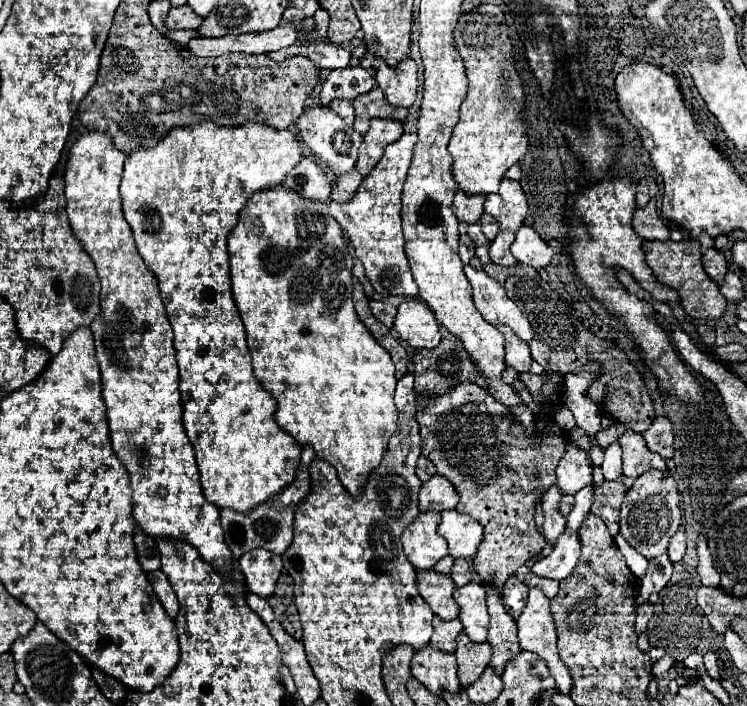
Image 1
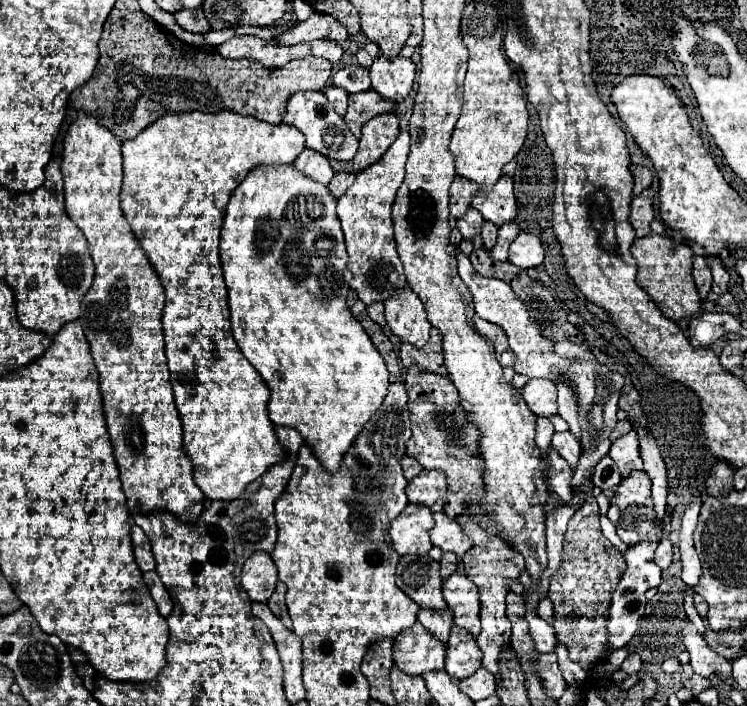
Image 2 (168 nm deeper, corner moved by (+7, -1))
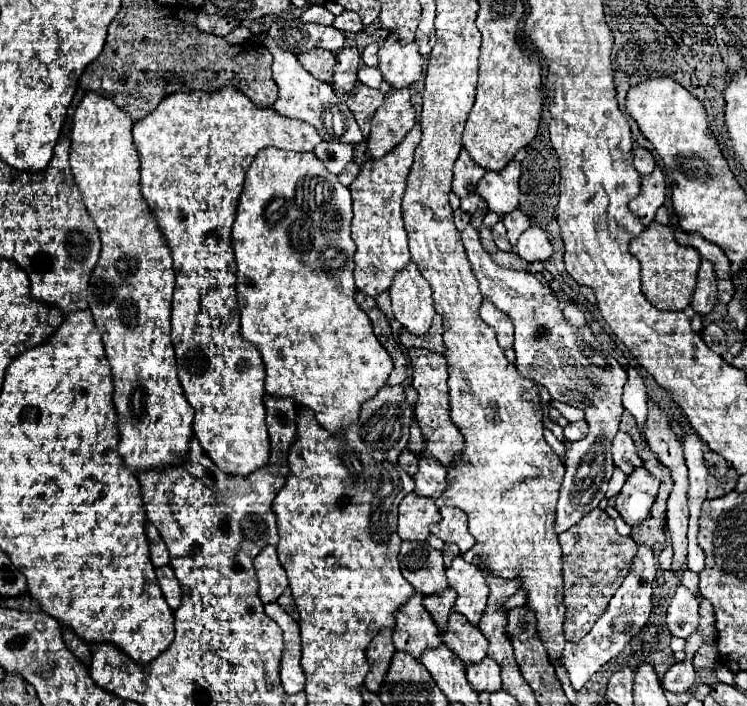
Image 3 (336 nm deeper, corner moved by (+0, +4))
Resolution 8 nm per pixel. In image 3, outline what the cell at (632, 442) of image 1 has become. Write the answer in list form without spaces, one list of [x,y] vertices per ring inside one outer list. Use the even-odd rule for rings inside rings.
[[[617,433],[615,435],[615,439],[613,439],[613,461],[615,461],[615,465],[619,467],[619,469],[623,469],[627,475],[635,469],[635,467],[639,467],[643,461],[641,461],[641,457],[639,457],[639,453],[637,453],[637,445],[635,445],[635,441],[627,435],[627,433]]]

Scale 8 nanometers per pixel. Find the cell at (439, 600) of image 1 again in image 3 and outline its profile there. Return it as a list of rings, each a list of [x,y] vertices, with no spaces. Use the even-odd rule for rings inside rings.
[[[403,541],[399,553],[401,573],[421,595],[441,593],[447,589],[445,565],[441,551],[423,541]]]

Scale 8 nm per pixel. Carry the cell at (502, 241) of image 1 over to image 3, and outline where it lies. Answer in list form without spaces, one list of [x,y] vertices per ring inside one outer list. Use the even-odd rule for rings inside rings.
[[[515,209],[515,211],[507,213],[507,215],[503,217],[503,223],[505,223],[505,227],[507,227],[507,237],[509,237],[511,247],[515,247],[517,237],[531,225],[531,223],[529,223],[529,217],[527,217],[521,209]]]

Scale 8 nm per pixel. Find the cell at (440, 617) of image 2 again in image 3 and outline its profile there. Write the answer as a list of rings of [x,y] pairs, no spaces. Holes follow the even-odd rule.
[[[451,587],[445,589],[445,591],[441,591],[441,593],[423,597],[423,605],[425,605],[425,609],[431,613],[433,621],[437,623],[437,627],[439,627],[441,631],[447,629],[447,617],[449,617],[451,611],[453,611],[455,597],[457,597],[457,593],[455,593]]]

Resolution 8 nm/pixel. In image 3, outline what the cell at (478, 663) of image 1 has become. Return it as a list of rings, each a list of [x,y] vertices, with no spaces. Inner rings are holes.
[[[459,613],[449,615],[449,627],[443,633],[443,643],[465,663],[475,663],[487,655],[487,639],[481,629],[471,625]]]

